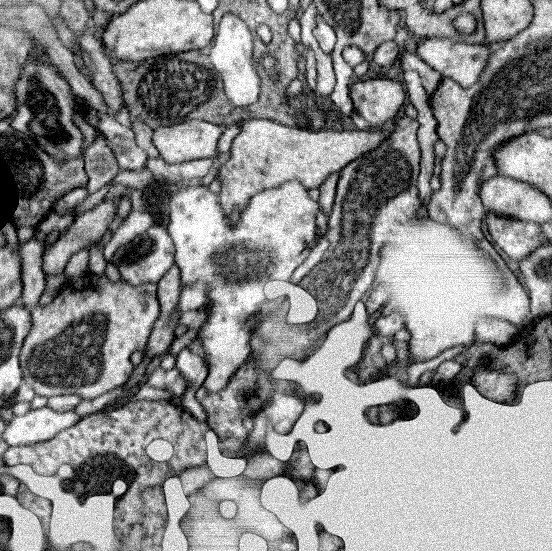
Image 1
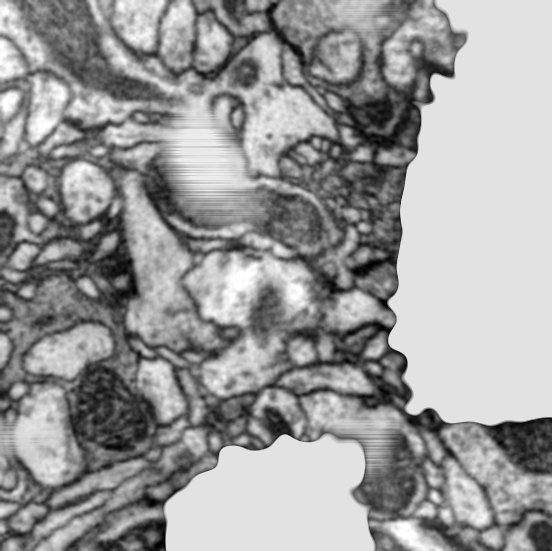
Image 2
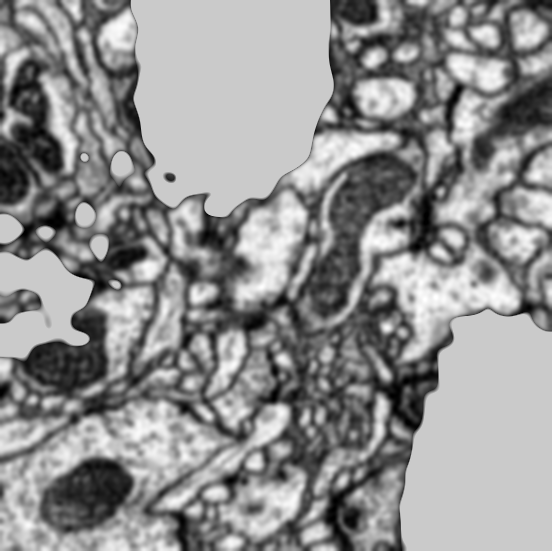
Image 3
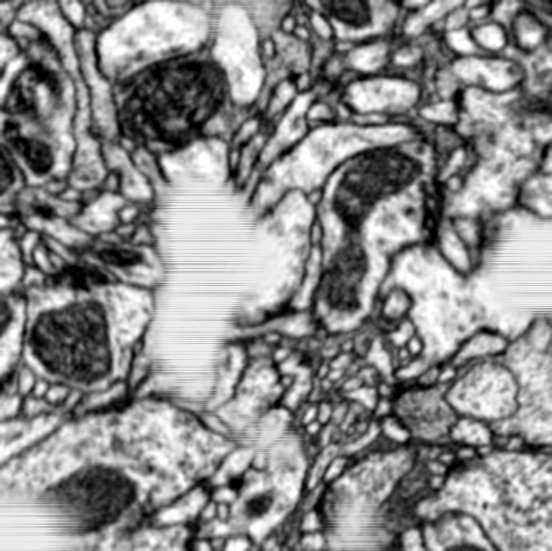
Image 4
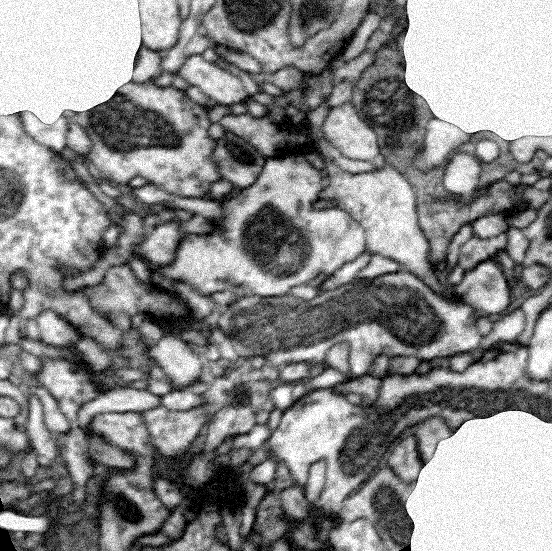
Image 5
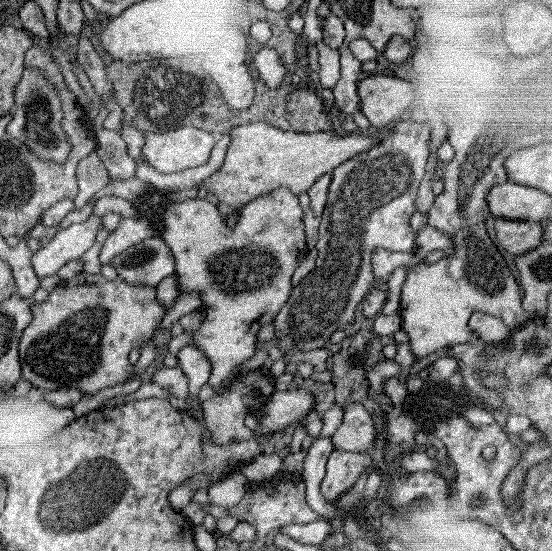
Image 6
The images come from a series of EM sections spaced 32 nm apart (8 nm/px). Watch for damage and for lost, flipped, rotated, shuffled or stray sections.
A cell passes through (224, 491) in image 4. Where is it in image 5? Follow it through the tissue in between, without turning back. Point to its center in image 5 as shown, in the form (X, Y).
(55, 330)

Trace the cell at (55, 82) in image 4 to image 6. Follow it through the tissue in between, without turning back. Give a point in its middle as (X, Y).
(38, 110)

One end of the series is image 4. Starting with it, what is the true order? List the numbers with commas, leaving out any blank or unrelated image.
4, 3, 2, 1, 6, 5

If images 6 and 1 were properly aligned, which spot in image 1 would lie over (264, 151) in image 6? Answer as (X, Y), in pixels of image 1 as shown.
(270, 146)

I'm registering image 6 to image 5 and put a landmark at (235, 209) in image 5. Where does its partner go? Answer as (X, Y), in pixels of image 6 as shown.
(191, 287)

